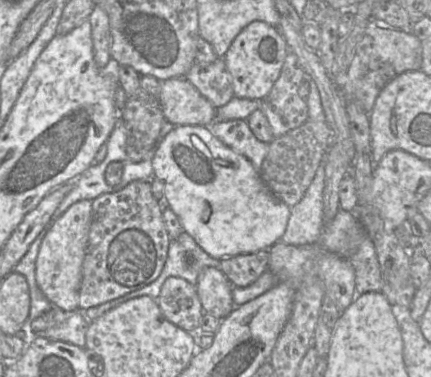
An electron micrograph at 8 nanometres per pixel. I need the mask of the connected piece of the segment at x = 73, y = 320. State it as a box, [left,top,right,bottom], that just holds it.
[16,309,89,348]

